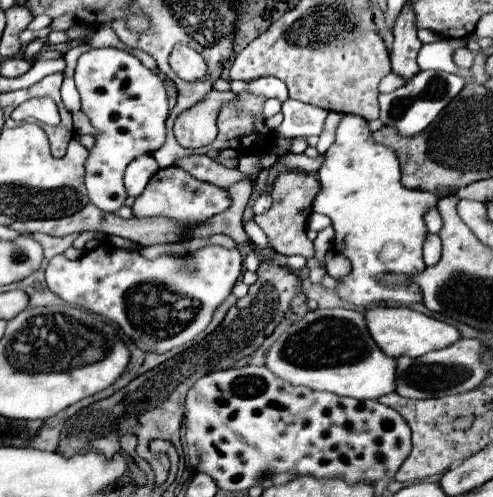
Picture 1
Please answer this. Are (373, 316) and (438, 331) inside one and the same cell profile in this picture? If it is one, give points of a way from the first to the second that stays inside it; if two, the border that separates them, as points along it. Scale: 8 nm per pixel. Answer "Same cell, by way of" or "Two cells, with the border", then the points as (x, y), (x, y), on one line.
Same cell, by way of (406, 325)

